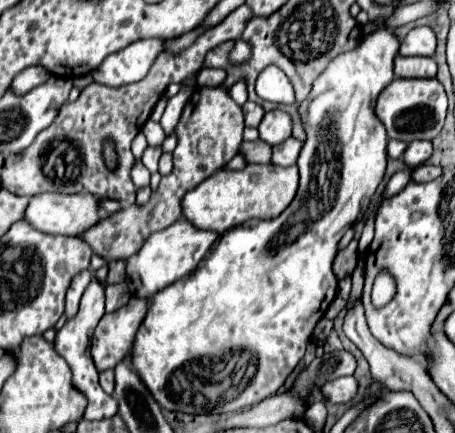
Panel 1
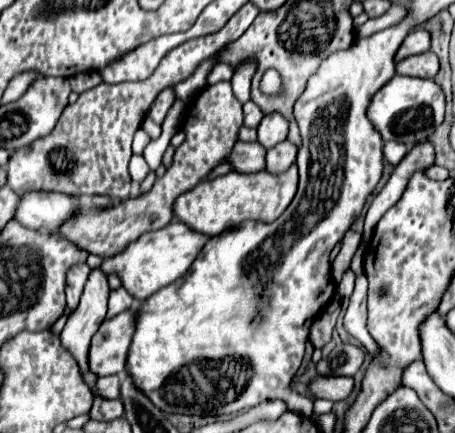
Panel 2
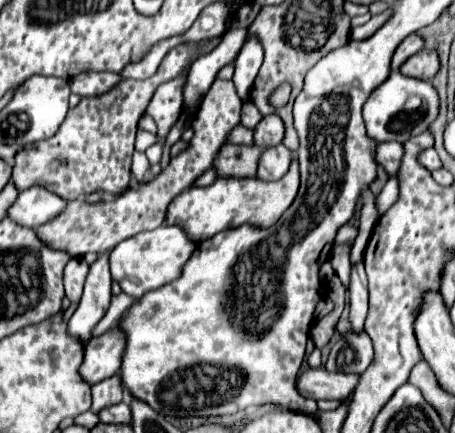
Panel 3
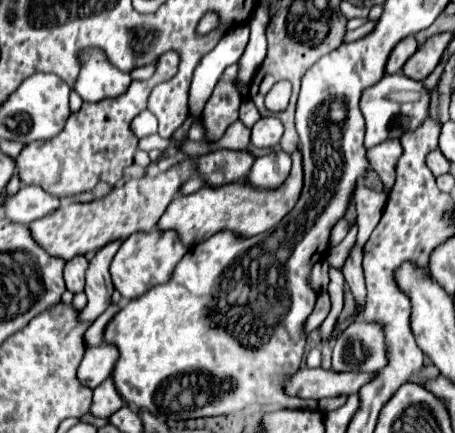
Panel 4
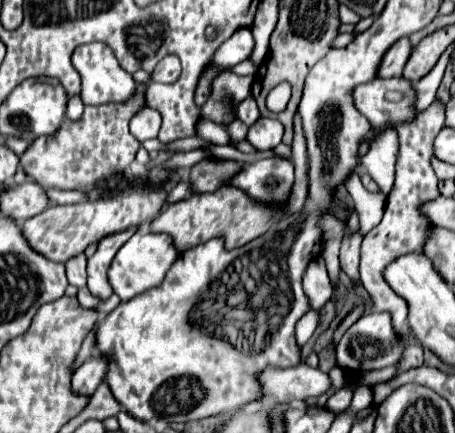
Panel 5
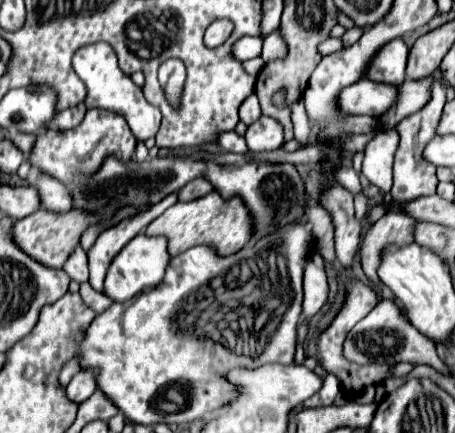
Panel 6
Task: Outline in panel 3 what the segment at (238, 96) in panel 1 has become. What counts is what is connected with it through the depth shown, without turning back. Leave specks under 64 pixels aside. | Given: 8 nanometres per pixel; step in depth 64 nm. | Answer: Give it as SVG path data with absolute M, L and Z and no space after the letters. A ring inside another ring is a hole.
M248 38L246 44L242 46L238 58L236 58L236 72L234 72L234 84L236 84L236 90L240 94L242 100L248 98L248 92L250 92L250 86L252 86L252 80L256 78L258 70L260 70L260 64L262 64L262 58L264 58L264 50L262 50L262 44L258 38Z

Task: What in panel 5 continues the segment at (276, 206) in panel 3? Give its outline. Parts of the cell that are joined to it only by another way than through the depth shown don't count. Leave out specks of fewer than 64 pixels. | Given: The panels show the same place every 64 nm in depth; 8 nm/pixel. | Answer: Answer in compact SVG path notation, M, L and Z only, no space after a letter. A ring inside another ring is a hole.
M300 114L294 116L294 142L292 142L292 156L294 156L294 168L296 168L296 184L292 188L292 200L284 208L270 208L260 202L254 202L248 194L242 190L236 190L234 186L222 186L216 192L206 192L200 196L190 196L186 200L180 200L172 206L168 206L160 216L156 216L150 224L150 232L166 232L172 236L174 246L178 252L184 252L188 248L194 248L196 244L208 242L212 238L224 238L226 248L234 250L250 240L258 238L268 230L268 226L282 216L290 215L294 210L301 212L306 200L308 200L308 180L306 180L306 136L302 130Z

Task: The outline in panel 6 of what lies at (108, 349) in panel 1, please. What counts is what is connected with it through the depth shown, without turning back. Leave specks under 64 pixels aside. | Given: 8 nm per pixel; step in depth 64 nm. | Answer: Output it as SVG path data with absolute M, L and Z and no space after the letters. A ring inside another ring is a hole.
M78 372L66 388L66 398L76 404L82 404L84 400L88 400L94 394L94 390L96 390L96 384L92 380L92 372L90 374Z

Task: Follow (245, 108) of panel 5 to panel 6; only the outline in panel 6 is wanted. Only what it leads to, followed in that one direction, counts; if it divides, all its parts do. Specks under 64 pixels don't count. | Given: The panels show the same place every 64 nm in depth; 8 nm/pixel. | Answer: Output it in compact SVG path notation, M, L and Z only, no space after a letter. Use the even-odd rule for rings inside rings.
M252 94L240 106L240 120L246 126L250 126L254 120L258 120L258 116L260 116L260 104L258 104L258 98Z

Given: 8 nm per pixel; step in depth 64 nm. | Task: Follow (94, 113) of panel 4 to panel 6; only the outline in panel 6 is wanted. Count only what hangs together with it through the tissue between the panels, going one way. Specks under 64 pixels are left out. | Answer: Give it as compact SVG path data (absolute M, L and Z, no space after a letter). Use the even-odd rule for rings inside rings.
M176 58L162 62L160 70L158 70L158 80L160 80L160 86L162 86L168 102L172 106L178 106L180 96L182 96L182 86L186 80L186 70L182 70L182 62ZM92 108L86 112L82 124L72 130L66 130L66 132L48 130L48 132L40 134L34 144L34 150L30 154L30 162L34 168L68 184L68 182L72 182L72 178L76 178L80 174L90 176L92 172L96 172L100 168L100 164L104 162L104 158L108 158L110 154L116 154L122 160L130 160L134 148L136 148L136 138L128 130L128 124L122 116L108 112L108 110Z

